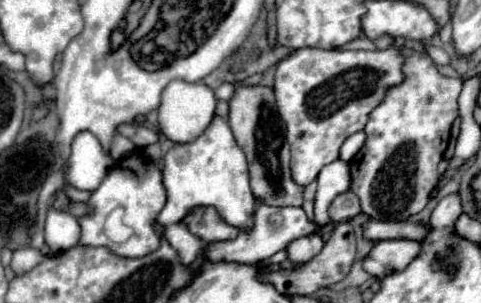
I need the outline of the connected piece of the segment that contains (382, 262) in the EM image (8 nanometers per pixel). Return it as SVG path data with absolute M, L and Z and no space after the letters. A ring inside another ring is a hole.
M380 240L364 256L362 266L368 274L382 278L392 270L404 270L416 252L420 252L420 244L414 240Z

